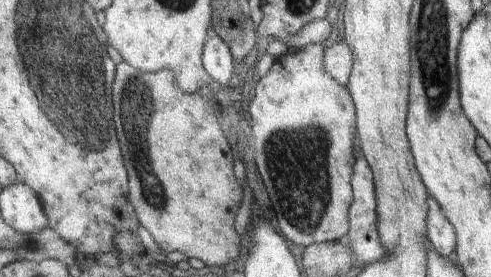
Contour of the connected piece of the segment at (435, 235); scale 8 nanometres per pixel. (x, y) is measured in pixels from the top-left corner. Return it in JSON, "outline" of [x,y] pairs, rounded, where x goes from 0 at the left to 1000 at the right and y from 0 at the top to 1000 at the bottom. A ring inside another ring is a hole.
{"outline":[[[876,708],[874,715],[876,773],[870,791],[870,834],[874,866],[886,906],[902,928],[914,928],[931,899],[931,841],[923,812],[902,769],[902,747],[890,733],[890,722]]]}

